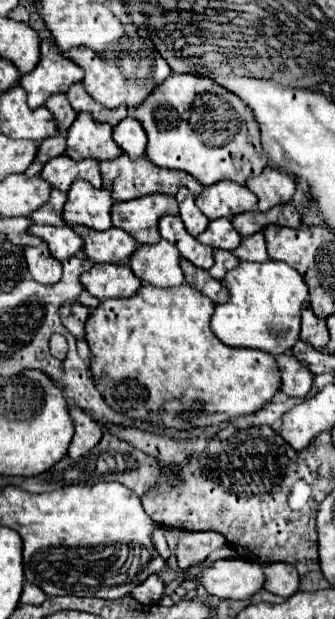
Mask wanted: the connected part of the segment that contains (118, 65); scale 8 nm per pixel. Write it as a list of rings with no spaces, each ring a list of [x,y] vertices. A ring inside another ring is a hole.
[[[124,35],[122,37],[122,45],[124,45],[124,51],[122,51],[122,59],[120,57],[112,57],[112,59],[100,59],[98,55],[91,49],[72,49],[68,53],[64,53],[66,57],[70,57],[74,63],[78,63],[82,69],[84,69],[84,87],[86,91],[96,99],[100,101],[104,107],[108,109],[116,109],[120,105],[126,105],[130,109],[136,109],[160,83],[166,81],[166,77],[172,73],[168,63],[160,57],[158,51],[150,49],[150,51],[132,51],[128,53],[126,51],[126,37],[130,35]],[[124,57],[138,57],[138,63],[134,63],[134,75],[130,75],[126,69],[124,69]]]

